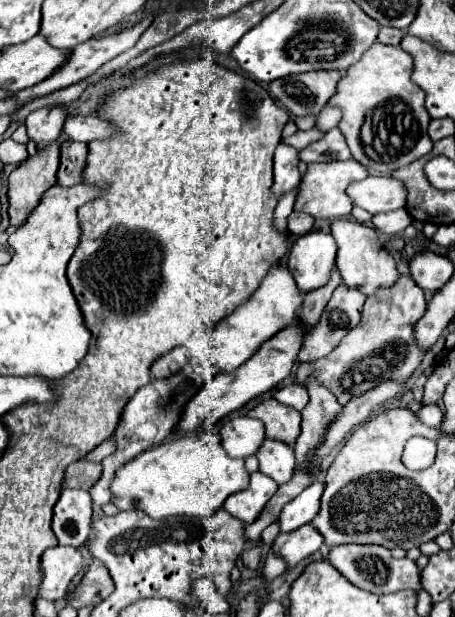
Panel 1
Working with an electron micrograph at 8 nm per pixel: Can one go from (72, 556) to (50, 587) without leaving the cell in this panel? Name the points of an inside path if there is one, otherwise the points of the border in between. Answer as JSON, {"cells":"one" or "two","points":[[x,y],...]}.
{"cells":"one","points":[[60,571]]}

